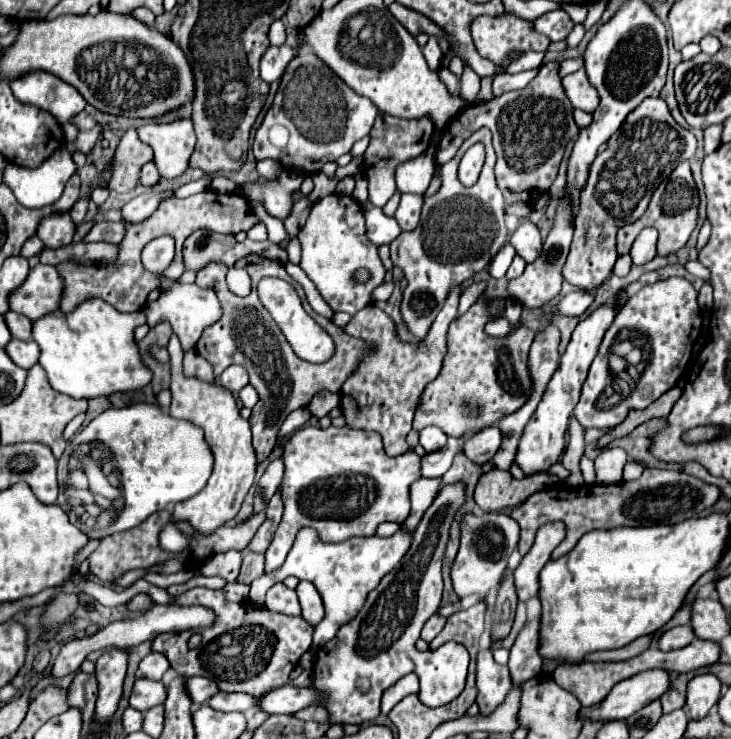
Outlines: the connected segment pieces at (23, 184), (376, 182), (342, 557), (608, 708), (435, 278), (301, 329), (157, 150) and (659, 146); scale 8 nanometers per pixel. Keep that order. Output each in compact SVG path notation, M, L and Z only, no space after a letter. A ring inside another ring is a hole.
M62 147L52 155L52 159L46 159L36 171L24 171L24 167L6 167L4 171L4 183L14 191L16 199L24 207L44 207L52 205L56 199L60 199L66 181L76 173L76 165L72 161L72 155Z
M378 113L376 123L370 131L370 145L364 153L364 173L368 179L368 197L376 207L384 207L388 199L396 193L396 183L392 179L392 167L396 167L396 163L404 163L404 159L422 155L430 147L432 133L434 133L434 127L432 123L428 123L428 119L406 121L406 119L396 119L392 115Z
M302 527L296 535L296 541L294 541L292 551L288 553L288 559L284 561L284 565L276 571L264 573L262 577L252 581L250 599L264 601L264 593L274 583L280 583L290 575L300 581L310 581L318 589L318 593L324 601L324 607L326 607L326 615L316 625L316 631L314 631L312 649L316 651L328 639L332 639L332 635L336 635L340 625L348 623L348 619L352 619L352 615L356 615L356 611L360 611L368 591L372 591L380 583L380 577L384 577L388 571L392 571L392 567L396 567L396 563L406 555L406 551L412 543L410 539L412 539L412 535L400 529L392 537L374 535L374 537L352 537L352 539L340 541L340 543L324 543L320 539L320 535L316 533L316 529Z
M648 669L642 673L636 673L636 677L620 681L602 703L590 709L582 709L582 717L600 719L600 721L626 719L628 715L640 711L642 707L646 707L648 703L664 695L668 687L670 687L668 671Z
M482 127L464 141L452 161L442 165L442 187L434 197L424 199L420 227L416 227L416 231L400 233L398 239L390 243L390 259L404 271L404 277L408 281L402 293L400 313L408 331L418 341L428 335L430 325L444 305L448 289L452 289L454 283L462 285L480 273L504 245L504 239L508 235L508 229L504 225L506 203L494 181L495 163L492 135L486 127ZM473 143L484 144L486 160L476 185L464 187L458 179L458 166Z
M266 277L258 283L258 297L260 297L260 303L264 305L264 309L272 315L272 319L276 321L276 325L284 333L286 341L292 345L294 353L300 359L312 361L312 363L322 363L322 361L328 361L332 357L332 353L334 353L332 337L328 333L324 333L324 329L308 313L304 313L300 297L290 283Z
M178 119L164 125L146 123L138 127L138 139L154 149L154 165L160 177L174 179L188 169L196 143L190 119Z
M644 99L642 105L626 117L626 123L622 123L608 139L608 147L592 161L588 181L580 193L576 231L562 269L562 275L570 285L592 293L604 283L604 279L608 279L618 259L616 231L626 223L640 219L654 189L668 179L676 165L688 161L694 153L696 137L672 119L664 99Z

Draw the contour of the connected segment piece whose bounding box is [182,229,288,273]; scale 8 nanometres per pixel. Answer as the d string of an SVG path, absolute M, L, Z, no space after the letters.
M198 229L184 241L184 267L186 271L198 273L208 263L224 263L226 267L234 267L234 263L246 255L260 255L268 259L276 259L282 265L288 263L286 249L266 240L252 243L250 239L236 243L234 237L224 237L220 233Z

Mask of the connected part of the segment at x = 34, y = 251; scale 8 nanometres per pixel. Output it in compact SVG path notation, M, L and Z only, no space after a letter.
M34 235L34 237L30 237L30 239L22 245L22 253L20 253L20 255L26 257L26 259L28 259L28 257L34 257L34 255L38 255L38 253L42 251L42 247L44 247L42 241Z

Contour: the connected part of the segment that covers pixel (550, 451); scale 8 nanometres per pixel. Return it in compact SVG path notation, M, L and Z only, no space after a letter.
M604 303L598 309L594 309L590 313L590 317L586 317L584 321L580 321L572 333L572 339L560 359L560 367L554 371L552 379L548 381L548 387L542 395L542 401L538 405L538 409L534 411L534 415L530 417L522 437L520 437L520 445L516 451L516 465L524 471L524 475L534 475L534 473L542 473L548 471L562 455L564 445L566 445L566 429L568 429L568 419L578 403L580 397L580 387L588 375L588 367L594 361L598 347L602 343L604 333L608 331L608 327L612 325L616 313L618 313L616 303Z

